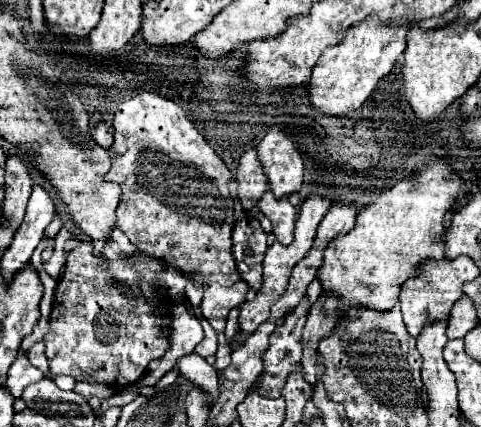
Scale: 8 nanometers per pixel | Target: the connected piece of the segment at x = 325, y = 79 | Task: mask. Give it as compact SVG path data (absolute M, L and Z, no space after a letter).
M377 16L367 18L363 24L353 26L347 36L333 48L327 48L313 68L311 80L307 82L311 106L323 116L347 116L361 108L369 98L377 82L387 76L399 54L405 50L407 26L385 26Z

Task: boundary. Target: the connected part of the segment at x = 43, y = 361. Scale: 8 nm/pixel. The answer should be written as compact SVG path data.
M37 342L33 344L29 350L27 350L27 358L33 366L37 366L41 372L47 372L49 370L49 360L45 356L45 344L43 342Z

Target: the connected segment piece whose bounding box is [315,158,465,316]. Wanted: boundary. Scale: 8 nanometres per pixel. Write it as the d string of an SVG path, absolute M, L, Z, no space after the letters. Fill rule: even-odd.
M429 158L421 172L397 182L391 190L381 192L375 204L363 208L355 228L327 246L323 266L315 276L321 282L323 296L335 294L339 298L337 314L345 316L351 308L391 310L403 282L419 276L419 264L429 258L443 258L445 214L461 196L465 196L465 186L449 168L449 160Z

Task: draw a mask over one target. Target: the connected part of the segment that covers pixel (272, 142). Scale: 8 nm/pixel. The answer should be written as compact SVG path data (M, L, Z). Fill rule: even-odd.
M273 124L267 130L257 146L257 152L269 190L277 200L301 190L303 160L291 142L291 136L279 124Z

